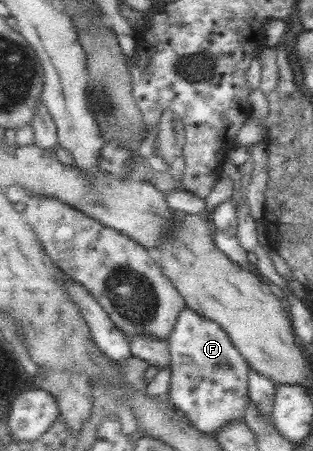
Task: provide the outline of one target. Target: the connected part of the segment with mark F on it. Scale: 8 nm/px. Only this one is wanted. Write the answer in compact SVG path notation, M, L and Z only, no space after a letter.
M189 307L180 314L176 332L169 340L172 353L170 396L178 407L188 413L195 427L217 435L230 423L246 419L251 402L252 363L217 321Z

